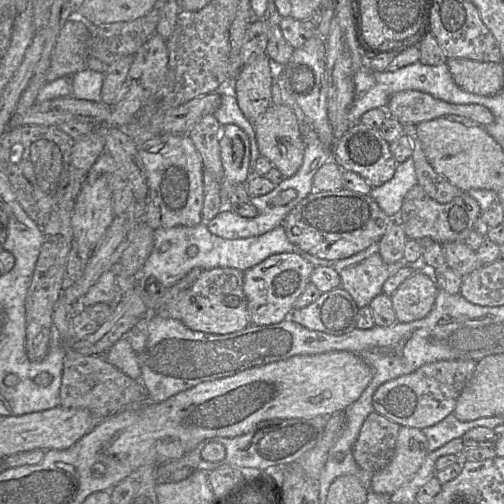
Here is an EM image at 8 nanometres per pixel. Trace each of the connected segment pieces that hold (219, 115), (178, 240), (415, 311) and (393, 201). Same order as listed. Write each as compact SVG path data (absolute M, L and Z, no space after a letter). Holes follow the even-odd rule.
M218 90L214 93L220 93L221 104L214 112L215 118L221 124L222 128L225 125L236 125L241 128L248 136L250 142L251 156L250 156L250 179L257 177L254 171L256 160L261 156L253 123L251 123L241 111L236 96L232 90Z
M205 222L194 227L159 228L154 230L154 248L138 274L138 284L142 285L147 293L157 293L177 283L194 268L235 268L245 272L268 257L281 253L297 253L302 256L302 250L288 240L282 225L261 236L234 240L212 234ZM190 246L196 246L198 249L195 257L187 255Z
M416 271L390 296L398 322L412 322L432 310L439 287L428 271Z
M411 157L398 163L392 179L373 188L369 194L386 215L398 218L405 195L416 184L418 180L414 160Z

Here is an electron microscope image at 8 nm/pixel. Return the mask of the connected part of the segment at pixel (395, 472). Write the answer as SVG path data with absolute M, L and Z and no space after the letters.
M401 426L391 462L371 478L373 491L377 494L395 493L413 479L428 454L428 440L424 432Z

